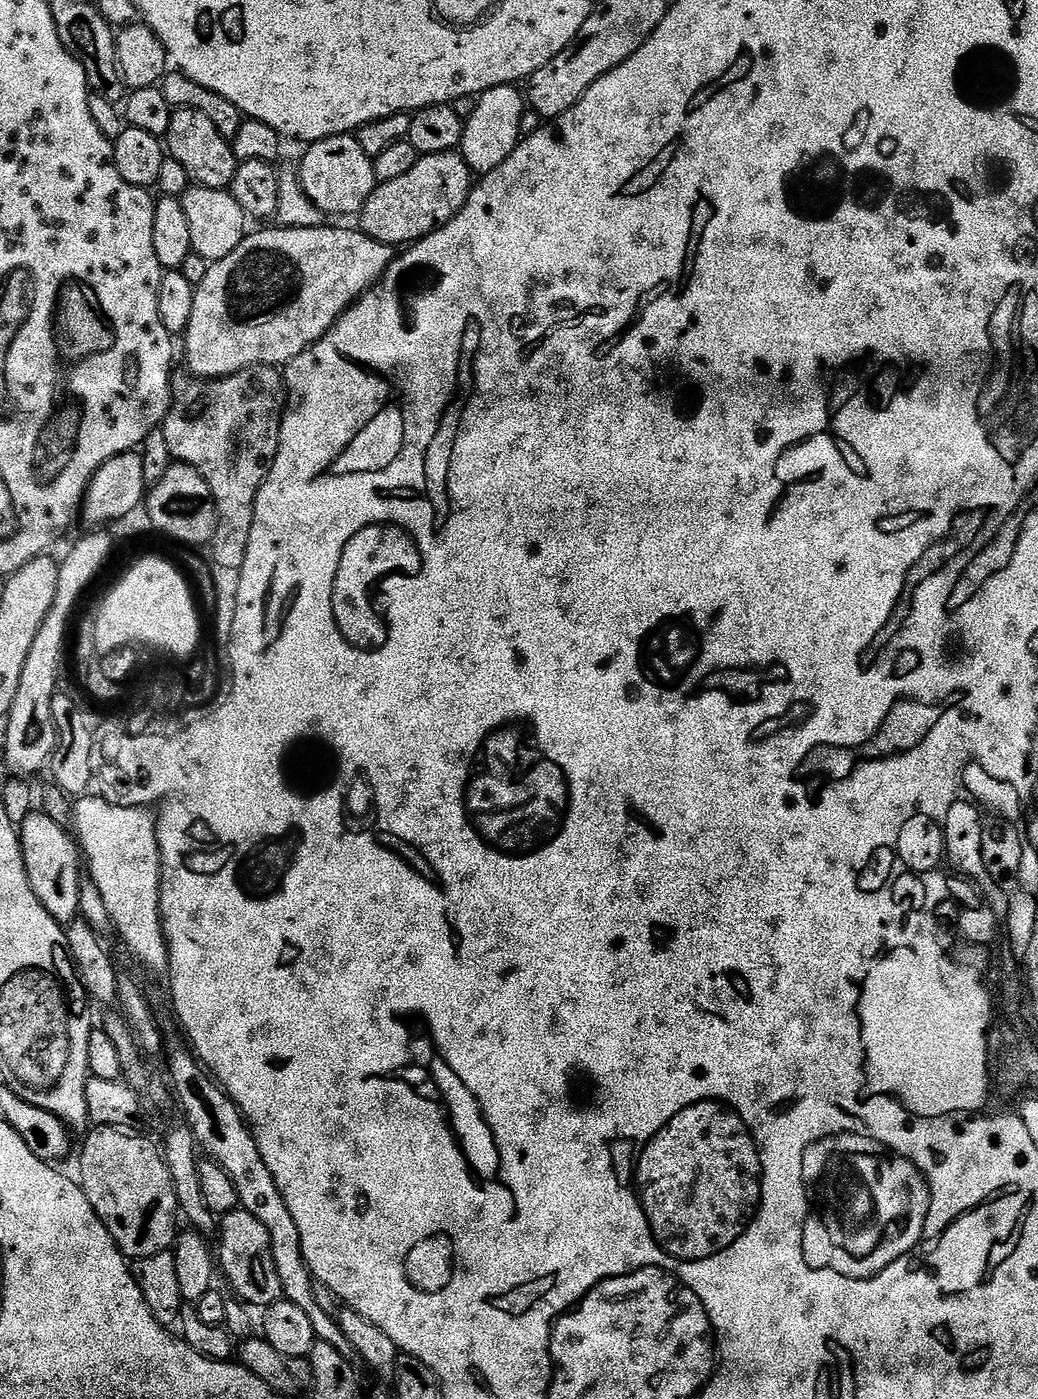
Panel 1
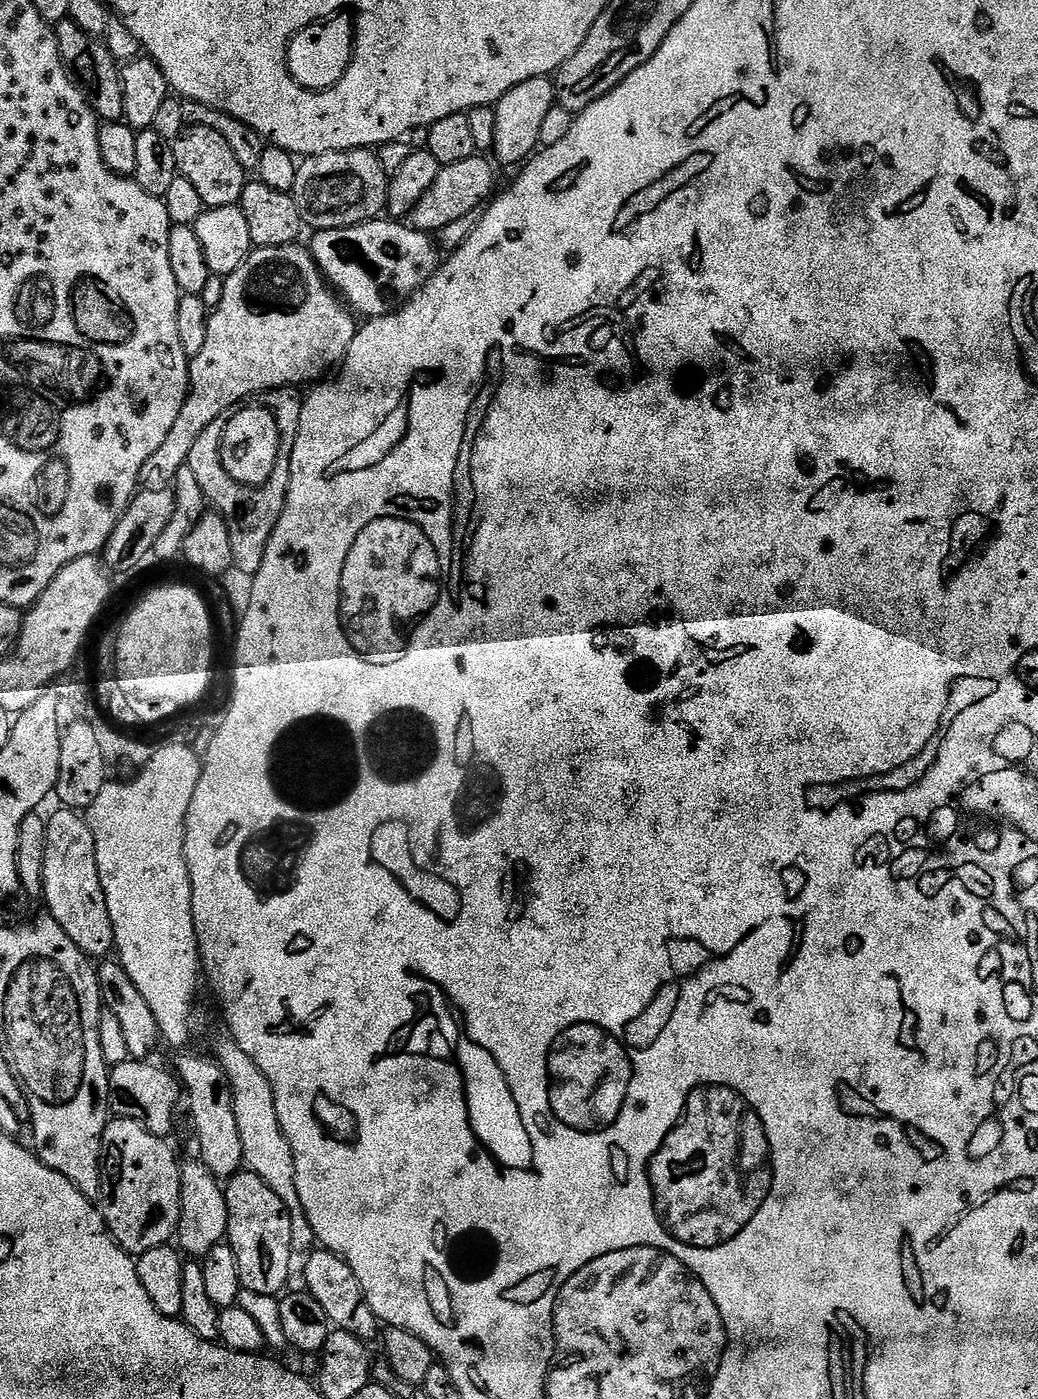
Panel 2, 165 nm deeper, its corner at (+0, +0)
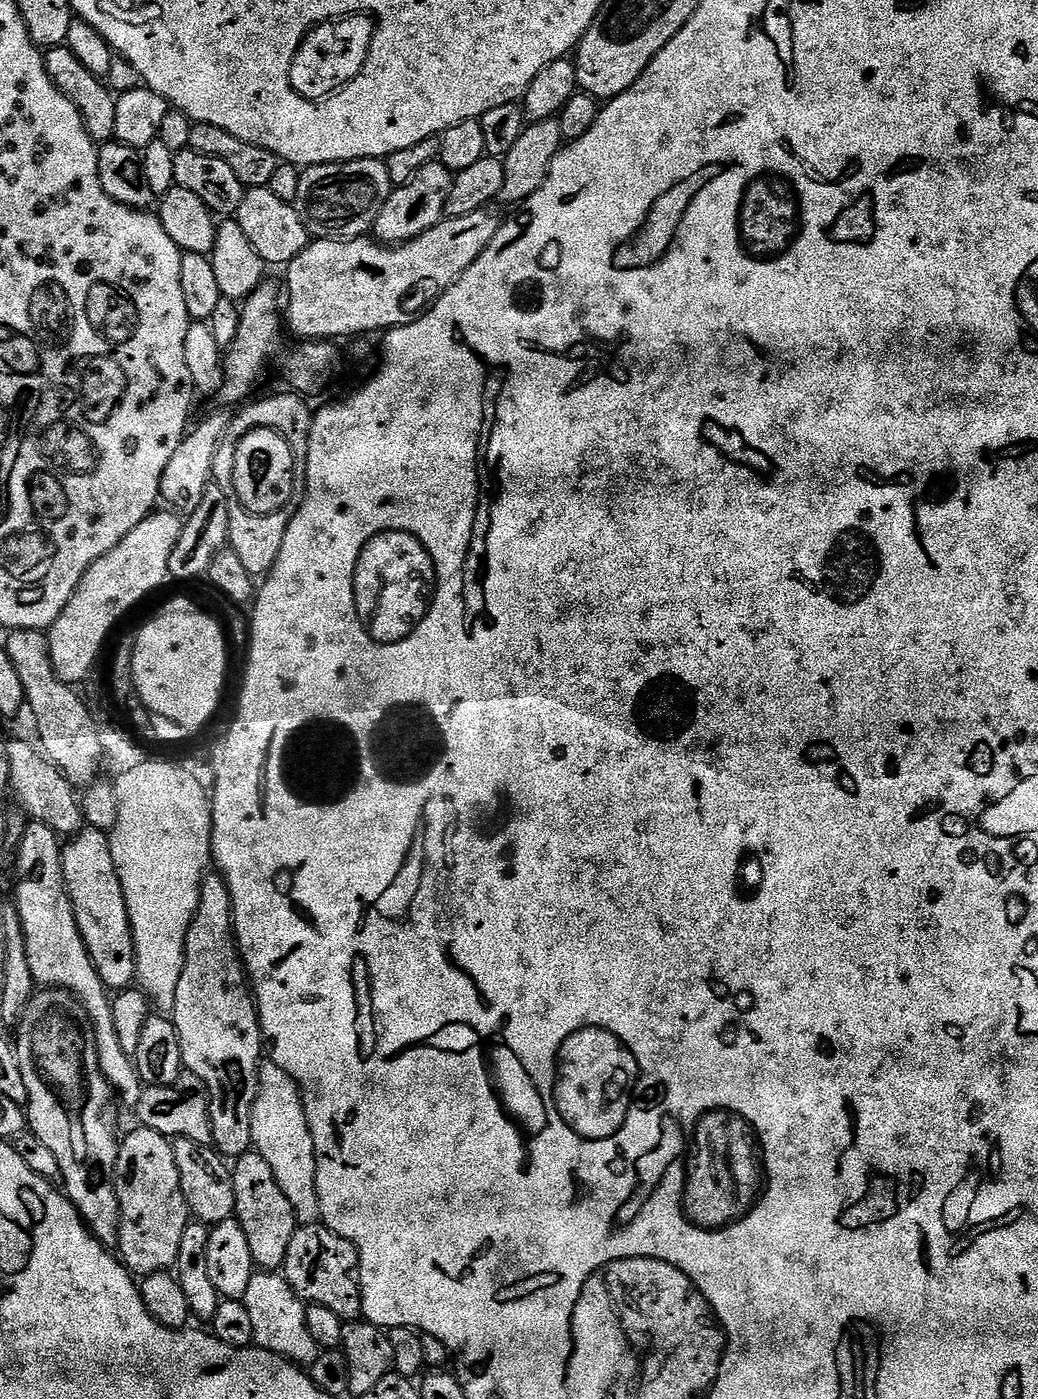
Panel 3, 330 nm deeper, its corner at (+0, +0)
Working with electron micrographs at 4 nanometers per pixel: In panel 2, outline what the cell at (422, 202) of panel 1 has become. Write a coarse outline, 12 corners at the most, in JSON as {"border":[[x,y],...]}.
{"border":[[493,161],[443,165],[410,217],[438,234],[493,195]]}

